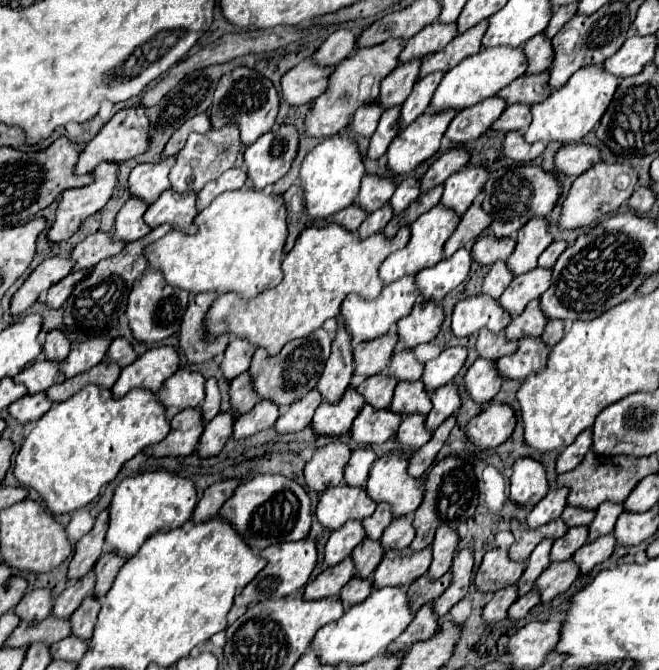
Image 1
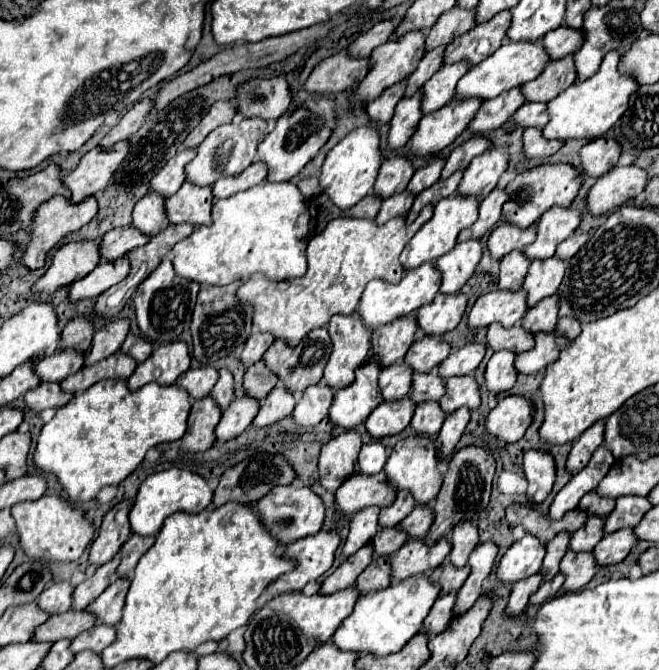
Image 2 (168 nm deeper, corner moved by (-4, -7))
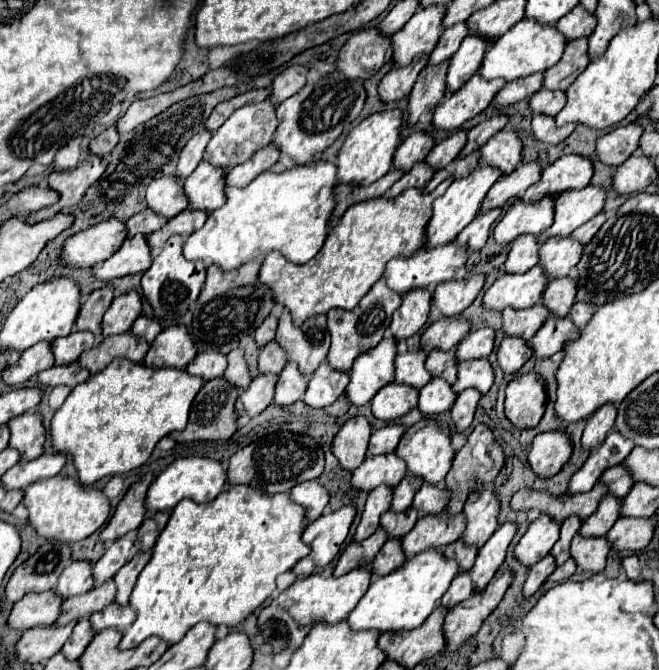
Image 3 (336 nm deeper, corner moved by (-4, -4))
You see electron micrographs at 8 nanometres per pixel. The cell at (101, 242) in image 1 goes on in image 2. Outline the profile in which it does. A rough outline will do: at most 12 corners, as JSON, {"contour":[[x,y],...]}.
{"contour":[[136,227],[112,229],[102,237],[102,259],[114,259],[146,245]]}

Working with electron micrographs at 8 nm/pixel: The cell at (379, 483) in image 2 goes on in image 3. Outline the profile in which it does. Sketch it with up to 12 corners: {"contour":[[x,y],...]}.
{"contour":[[396,454],[366,458],[352,472],[352,488],[396,488],[406,464]]}

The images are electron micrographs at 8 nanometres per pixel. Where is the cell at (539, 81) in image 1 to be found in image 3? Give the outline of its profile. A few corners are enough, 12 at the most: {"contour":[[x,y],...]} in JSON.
{"contour":[[588,40],[566,44],[544,72],[546,90],[566,90],[590,64]]}

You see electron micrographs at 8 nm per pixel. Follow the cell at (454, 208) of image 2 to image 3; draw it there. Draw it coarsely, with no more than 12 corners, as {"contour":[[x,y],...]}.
{"contour":[[480,166],[434,200],[424,248],[452,242],[502,172]]}

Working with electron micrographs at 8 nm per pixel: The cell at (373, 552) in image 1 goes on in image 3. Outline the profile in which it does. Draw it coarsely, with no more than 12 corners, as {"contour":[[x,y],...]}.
{"contour":[[388,510],[380,518],[390,538],[404,538],[414,528],[418,512]]}

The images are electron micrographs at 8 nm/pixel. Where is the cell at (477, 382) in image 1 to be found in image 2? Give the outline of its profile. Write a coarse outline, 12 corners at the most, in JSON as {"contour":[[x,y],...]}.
{"contour":[[506,349],[490,357],[484,373],[488,391],[506,393],[518,371],[516,353]]}

